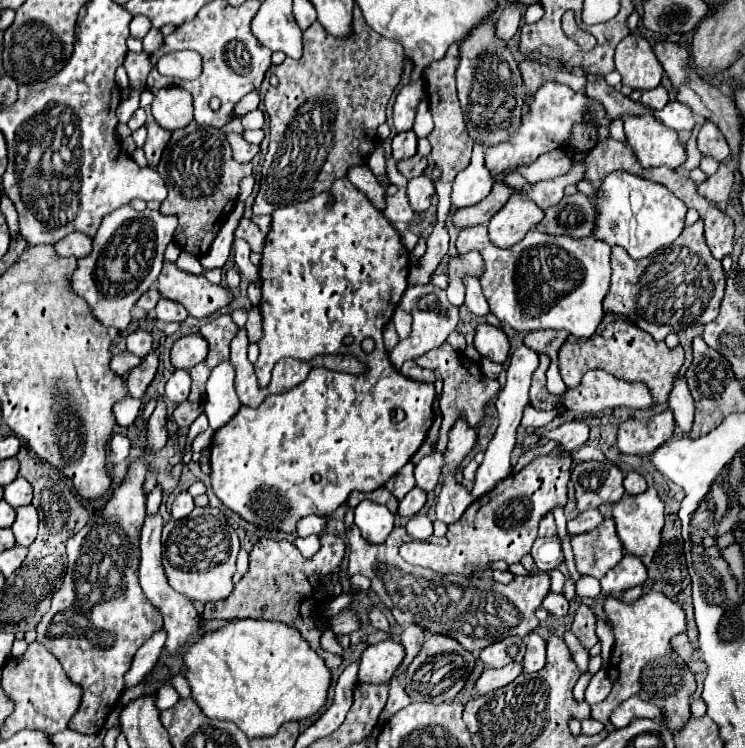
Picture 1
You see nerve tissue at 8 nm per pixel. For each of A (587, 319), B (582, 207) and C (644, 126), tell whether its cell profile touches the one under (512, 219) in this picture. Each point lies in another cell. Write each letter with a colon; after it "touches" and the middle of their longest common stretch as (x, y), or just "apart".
A: touches (500, 246)
B: touches (540, 220)
C: apart

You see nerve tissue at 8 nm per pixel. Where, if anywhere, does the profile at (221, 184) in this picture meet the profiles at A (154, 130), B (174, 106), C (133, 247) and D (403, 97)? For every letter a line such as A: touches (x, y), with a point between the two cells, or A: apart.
A: touches (163, 149)
B: touches (183, 127)
C: touches (177, 221)
D: apart

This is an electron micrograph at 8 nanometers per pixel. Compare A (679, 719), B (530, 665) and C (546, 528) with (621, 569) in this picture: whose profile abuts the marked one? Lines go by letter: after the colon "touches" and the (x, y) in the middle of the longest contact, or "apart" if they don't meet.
A: touches (612, 595)
B: apart
C: apart

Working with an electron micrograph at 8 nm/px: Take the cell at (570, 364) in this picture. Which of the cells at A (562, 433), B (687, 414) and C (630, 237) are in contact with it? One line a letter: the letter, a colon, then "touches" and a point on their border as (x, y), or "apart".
A: apart
B: touches (671, 387)
C: apart

